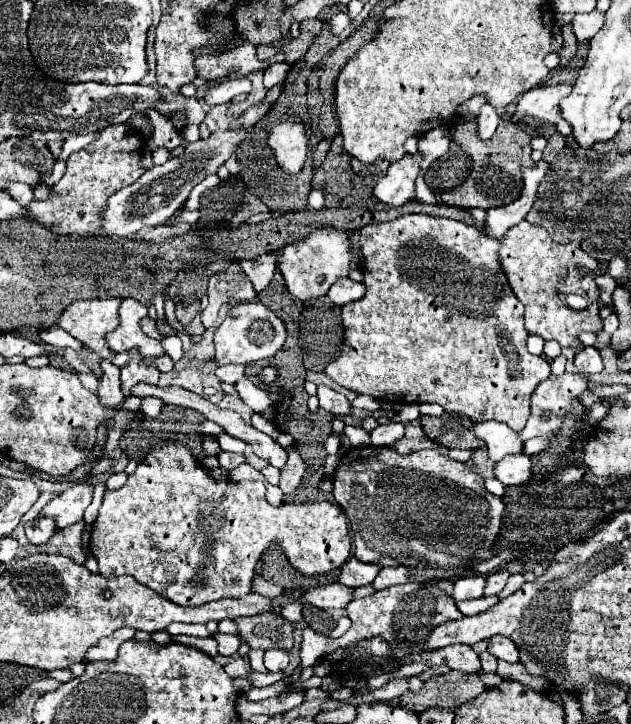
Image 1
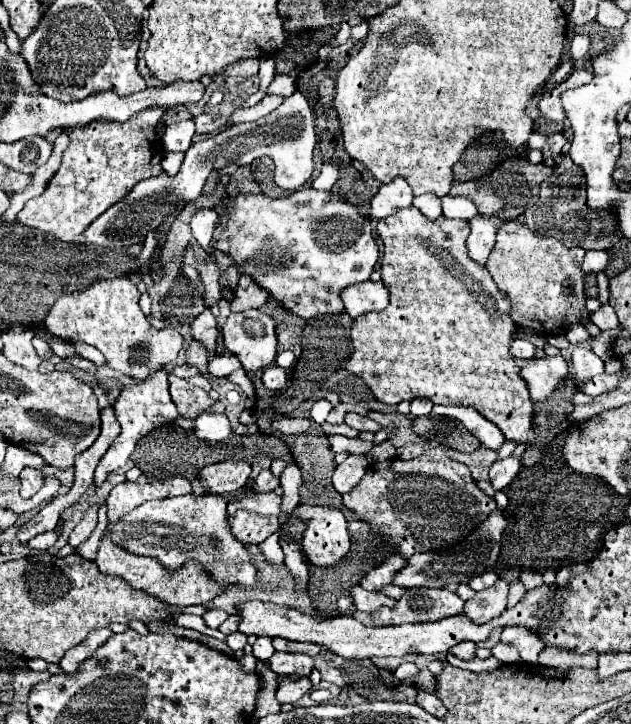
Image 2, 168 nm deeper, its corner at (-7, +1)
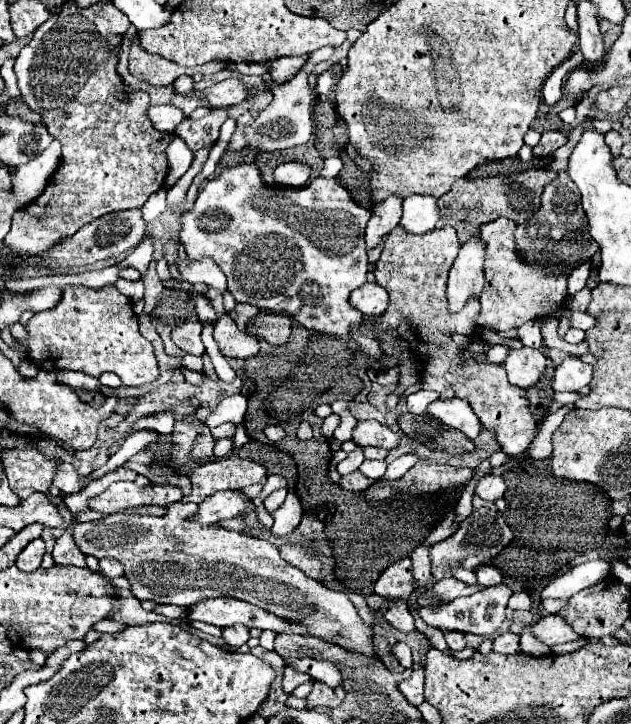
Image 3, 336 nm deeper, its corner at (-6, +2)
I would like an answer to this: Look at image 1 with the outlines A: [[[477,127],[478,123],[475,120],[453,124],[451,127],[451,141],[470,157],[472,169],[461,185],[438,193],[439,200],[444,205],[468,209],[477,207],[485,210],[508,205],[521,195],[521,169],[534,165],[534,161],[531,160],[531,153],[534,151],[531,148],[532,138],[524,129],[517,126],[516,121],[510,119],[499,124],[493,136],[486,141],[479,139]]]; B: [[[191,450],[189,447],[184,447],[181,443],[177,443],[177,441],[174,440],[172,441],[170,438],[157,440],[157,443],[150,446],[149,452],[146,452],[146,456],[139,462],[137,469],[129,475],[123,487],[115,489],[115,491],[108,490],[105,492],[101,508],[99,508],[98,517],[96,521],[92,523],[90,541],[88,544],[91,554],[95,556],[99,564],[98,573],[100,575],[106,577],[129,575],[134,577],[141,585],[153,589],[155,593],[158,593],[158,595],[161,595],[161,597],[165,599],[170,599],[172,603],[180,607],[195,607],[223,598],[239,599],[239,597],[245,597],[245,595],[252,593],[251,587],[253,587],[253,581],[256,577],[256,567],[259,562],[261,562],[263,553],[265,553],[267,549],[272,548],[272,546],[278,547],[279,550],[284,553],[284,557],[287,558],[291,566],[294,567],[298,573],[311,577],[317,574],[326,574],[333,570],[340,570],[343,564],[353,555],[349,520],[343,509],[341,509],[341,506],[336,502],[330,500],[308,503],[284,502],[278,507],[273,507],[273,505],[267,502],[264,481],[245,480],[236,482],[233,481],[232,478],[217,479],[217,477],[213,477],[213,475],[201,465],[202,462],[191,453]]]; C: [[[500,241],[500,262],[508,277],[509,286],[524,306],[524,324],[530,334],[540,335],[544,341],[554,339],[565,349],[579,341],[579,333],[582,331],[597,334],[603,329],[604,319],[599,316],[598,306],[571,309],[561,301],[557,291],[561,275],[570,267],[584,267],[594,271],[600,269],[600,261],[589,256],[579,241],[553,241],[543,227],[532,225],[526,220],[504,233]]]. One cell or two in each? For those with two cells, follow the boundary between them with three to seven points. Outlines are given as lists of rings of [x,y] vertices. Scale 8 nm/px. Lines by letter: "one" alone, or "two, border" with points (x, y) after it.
A: one
B: one
C: one

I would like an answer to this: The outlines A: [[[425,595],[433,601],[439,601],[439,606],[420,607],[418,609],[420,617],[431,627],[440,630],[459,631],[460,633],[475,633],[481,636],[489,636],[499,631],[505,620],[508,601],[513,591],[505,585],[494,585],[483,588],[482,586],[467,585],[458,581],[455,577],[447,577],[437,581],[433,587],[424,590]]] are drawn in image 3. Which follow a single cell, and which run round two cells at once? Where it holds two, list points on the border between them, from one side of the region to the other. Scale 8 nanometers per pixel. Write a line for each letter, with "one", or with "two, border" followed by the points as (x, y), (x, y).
A: two, border (483, 588), (471, 594), (458, 596), (442, 603)

